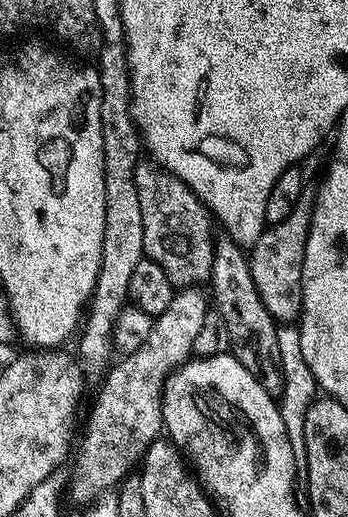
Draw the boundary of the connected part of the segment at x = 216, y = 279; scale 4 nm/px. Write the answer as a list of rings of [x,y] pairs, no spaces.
[[[227,238],[219,239],[216,243],[211,288],[211,299],[216,299],[215,311],[222,314],[226,330],[230,330],[231,355],[235,356],[238,362],[242,362],[242,366],[246,366],[246,370],[250,370],[254,378],[258,378],[266,394],[273,398],[280,397],[283,394],[283,370],[278,350],[278,324],[266,310],[258,288],[254,286],[245,249]]]

